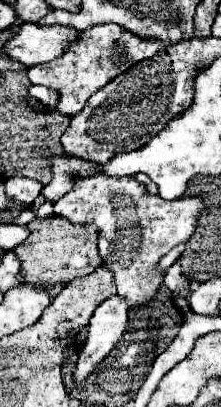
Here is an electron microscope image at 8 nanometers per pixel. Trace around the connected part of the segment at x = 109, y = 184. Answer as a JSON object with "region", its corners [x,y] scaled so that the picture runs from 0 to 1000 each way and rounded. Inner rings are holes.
{"region":[[[475,425],[348,430],[330,464],[244,501],[249,528],[321,548],[448,558],[448,627],[466,631],[466,656],[520,671],[529,725],[548,725],[584,754],[638,754],[701,730],[738,695],[738,671],[710,656],[719,636],[792,602],[855,592],[910,518],[910,484],[747,494],[674,479],[656,455],[611,435],[493,435]]]}

